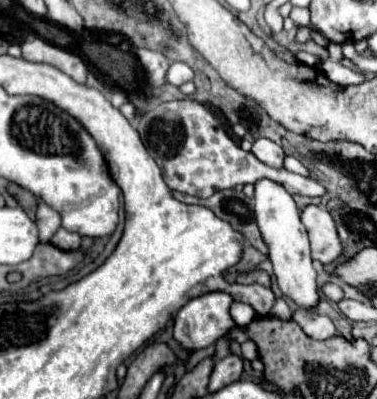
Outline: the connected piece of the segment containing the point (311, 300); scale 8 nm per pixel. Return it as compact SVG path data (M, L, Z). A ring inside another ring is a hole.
M261 179L255 183L255 197L253 197L253 211L257 217L257 225L261 235L269 247L269 259L273 263L273 273L277 277L277 285L283 295L291 297L303 309L315 309L319 305L319 291L315 283L315 269L313 259L309 255L309 239L307 231L299 219L299 211L295 207L293 197L279 185L269 179Z

